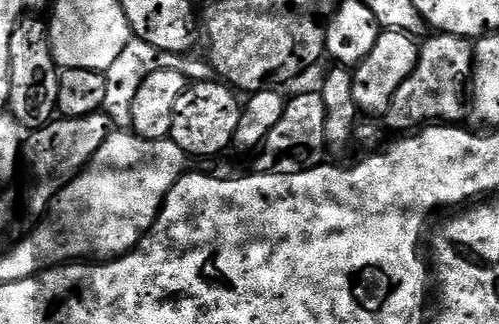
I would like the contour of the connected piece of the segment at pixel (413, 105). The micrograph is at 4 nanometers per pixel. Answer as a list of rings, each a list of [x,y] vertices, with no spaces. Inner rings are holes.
[[[443,33],[433,36],[433,39],[425,38],[420,43],[420,56],[414,73],[398,85],[398,93],[394,93],[394,101],[390,101],[390,109],[382,117],[389,132],[412,133],[425,125],[460,125],[469,118],[473,40]]]

